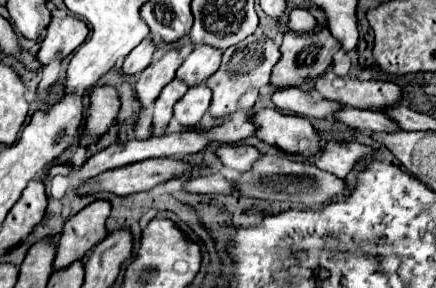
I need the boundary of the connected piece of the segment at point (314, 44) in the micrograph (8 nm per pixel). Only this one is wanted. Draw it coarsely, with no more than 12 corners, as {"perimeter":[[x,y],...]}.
{"perimeter":[[326,24],[286,30],[270,82],[302,86],[324,74],[340,44]]}

